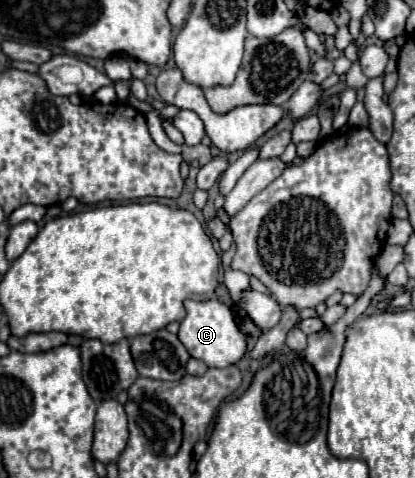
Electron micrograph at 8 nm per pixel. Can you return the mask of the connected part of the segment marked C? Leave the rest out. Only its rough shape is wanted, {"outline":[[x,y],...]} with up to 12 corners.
{"outline":[[186,299],[178,337],[194,359],[228,367],[246,353],[232,311]]}

